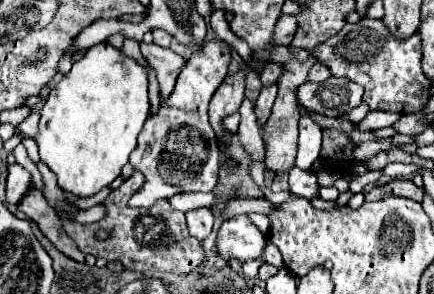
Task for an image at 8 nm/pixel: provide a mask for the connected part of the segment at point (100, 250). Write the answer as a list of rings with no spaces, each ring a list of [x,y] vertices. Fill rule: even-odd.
[[[134,172],[128,180],[122,182],[120,188],[112,190],[108,198],[102,202],[106,214],[102,216],[102,220],[94,224],[80,224],[60,214],[66,234],[78,244],[78,248],[84,254],[92,254],[108,262],[120,262],[124,268],[132,268],[134,264],[140,264],[142,270],[172,270],[178,274],[194,270],[204,258],[202,242],[188,234],[182,212],[174,210],[168,200],[158,200],[152,208],[128,206],[130,196],[142,186],[142,182],[144,182],[144,176],[140,172]],[[100,230],[108,232],[108,238],[104,240],[98,238],[96,234]]]

